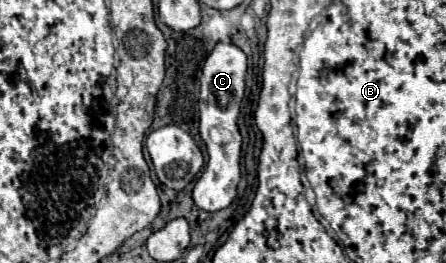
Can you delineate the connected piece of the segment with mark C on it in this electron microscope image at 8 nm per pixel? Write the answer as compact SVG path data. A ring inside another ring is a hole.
M218 43L208 55L202 79L200 79L200 137L206 143L208 165L200 175L192 197L194 203L204 211L226 209L234 197L240 181L240 153L242 153L242 135L236 125L240 115L240 103L244 97L244 79L246 79L246 55L234 43Z

